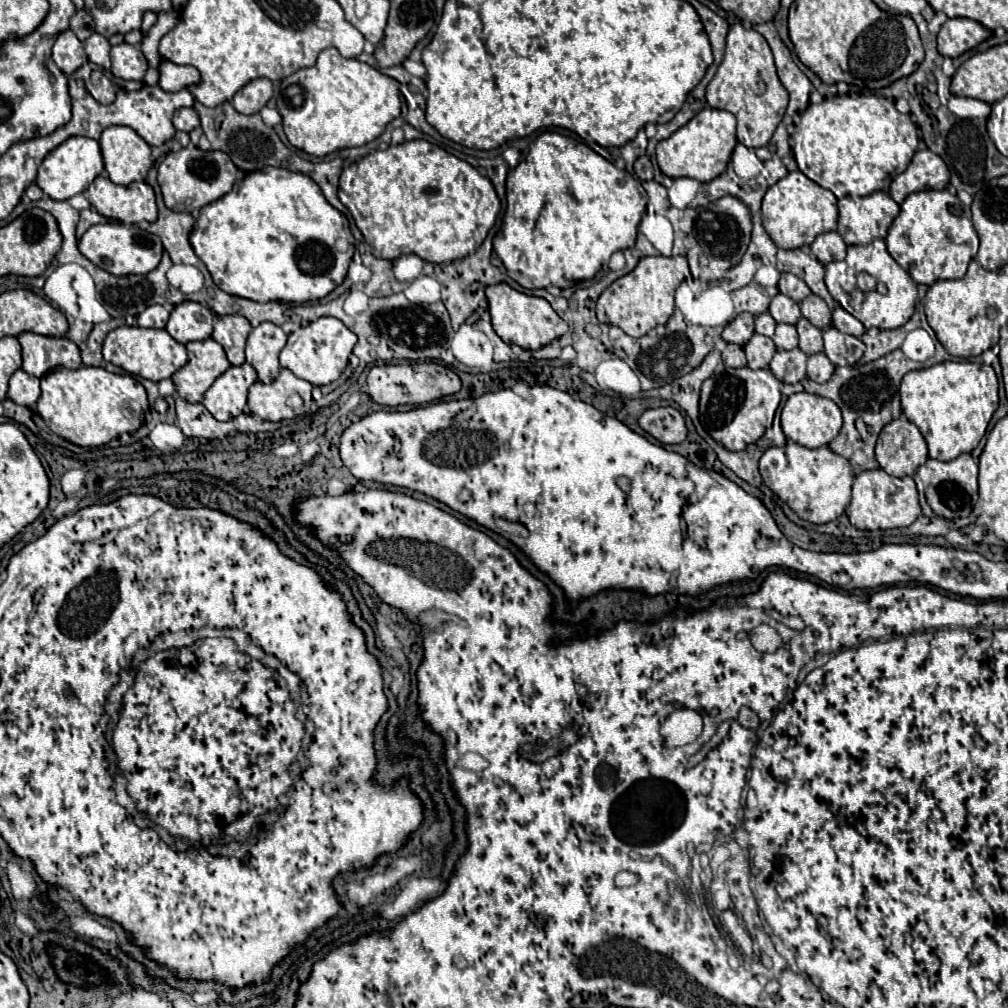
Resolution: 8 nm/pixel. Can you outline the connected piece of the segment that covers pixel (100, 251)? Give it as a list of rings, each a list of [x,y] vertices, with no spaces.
[[[104,223],[90,227],[84,237],[78,243],[80,251],[98,267],[112,275],[138,275],[138,273],[150,273],[160,265],[164,245],[158,235],[142,231],[136,225],[124,225],[124,223]]]

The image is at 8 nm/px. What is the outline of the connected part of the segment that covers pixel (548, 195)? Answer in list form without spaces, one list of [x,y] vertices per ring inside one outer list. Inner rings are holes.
[[[544,131],[530,143],[524,161],[508,173],[506,189],[506,213],[493,239],[493,250],[504,263],[508,277],[524,289],[546,289],[550,285],[564,289],[576,281],[592,279],[614,251],[632,247],[648,203],[636,177],[614,167],[588,145],[556,131]]]

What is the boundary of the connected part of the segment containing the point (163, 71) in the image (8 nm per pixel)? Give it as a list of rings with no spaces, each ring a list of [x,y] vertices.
[[[164,59],[158,67],[160,71],[160,81],[158,85],[172,93],[172,91],[180,91],[180,89],[186,89],[190,85],[198,85],[200,83],[200,73],[198,69],[190,67],[190,65],[176,65],[168,59]]]

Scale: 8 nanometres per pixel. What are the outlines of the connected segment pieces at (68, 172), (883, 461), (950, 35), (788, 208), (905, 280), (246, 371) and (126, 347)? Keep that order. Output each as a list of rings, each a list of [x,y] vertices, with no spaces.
[[[70,137],[46,155],[46,159],[42,161],[42,165],[38,169],[36,183],[52,199],[64,201],[64,199],[70,199],[74,195],[82,193],[102,173],[104,173],[104,163],[102,163],[98,141],[94,141],[90,137]]]
[[[900,417],[884,427],[876,443],[876,459],[892,477],[914,475],[928,459],[928,447],[914,423]]]
[[[956,17],[948,19],[938,33],[938,51],[944,57],[958,57],[968,49],[974,49],[988,37],[988,29],[978,21]]]
[[[792,171],[772,185],[762,201],[762,225],[780,249],[810,245],[820,233],[834,231],[838,221],[838,201],[832,191],[808,179],[802,171]]]
[[[874,239],[868,245],[850,245],[842,261],[826,265],[826,287],[830,295],[850,313],[856,315],[866,329],[896,329],[902,327],[916,307],[916,285],[910,275],[892,259],[884,239]]]
[[[244,363],[240,367],[230,367],[206,391],[202,405],[214,415],[214,419],[230,421],[244,411],[248,387],[256,381],[258,377],[252,365]]]
[[[118,327],[108,333],[104,341],[104,359],[122,367],[124,371],[150,381],[170,379],[180,367],[188,363],[186,347],[174,341],[164,329],[144,329],[144,327]]]

